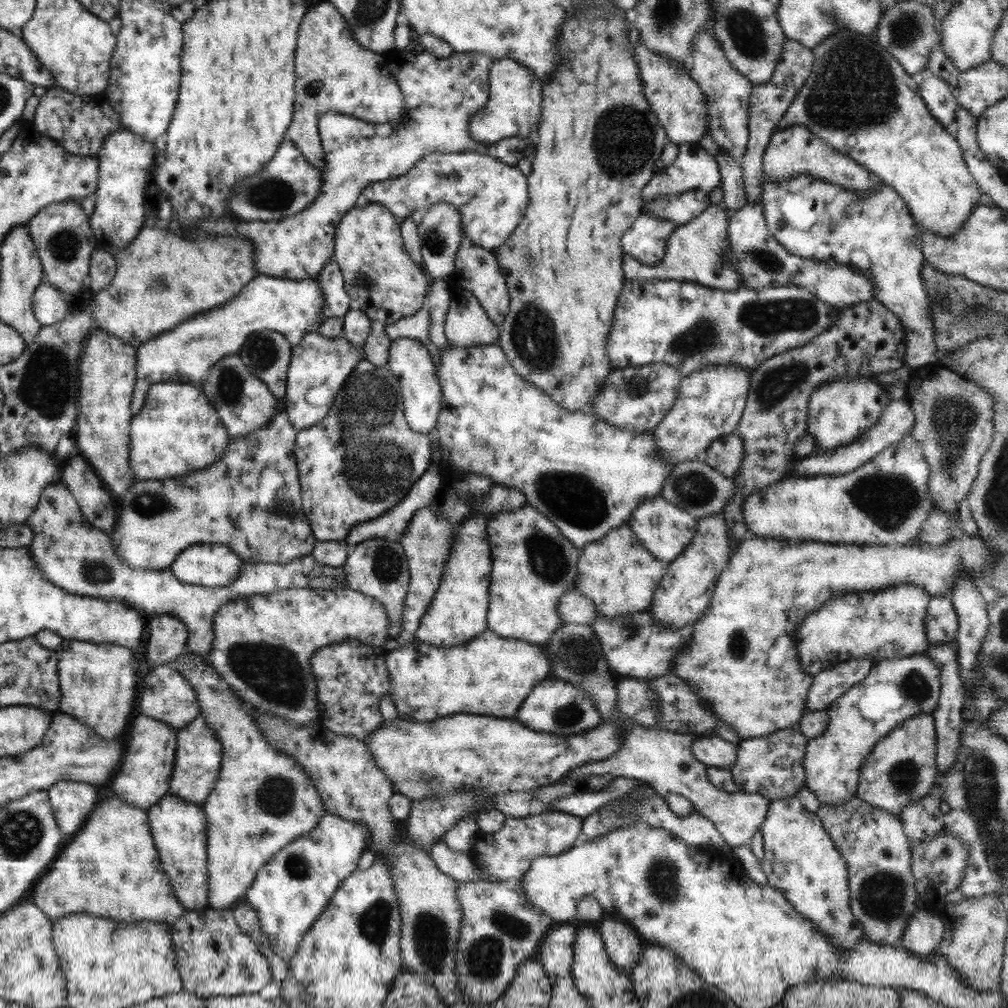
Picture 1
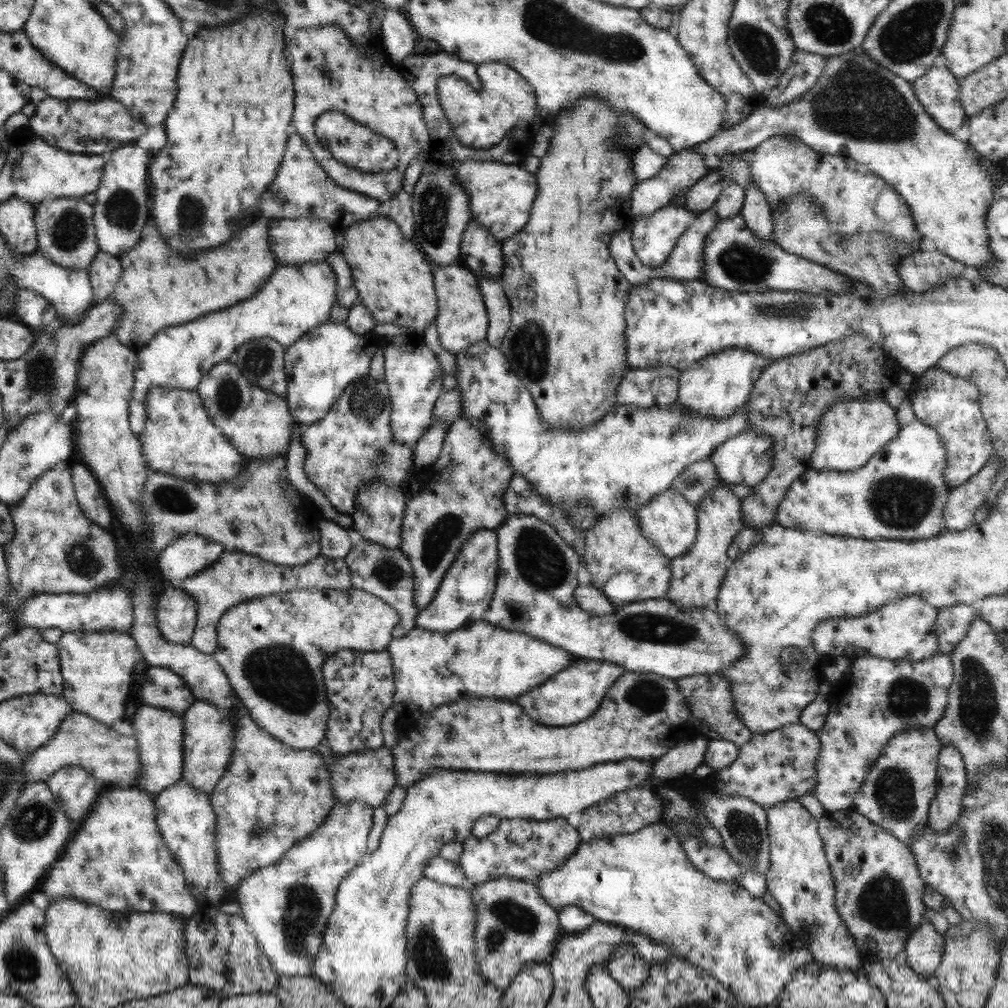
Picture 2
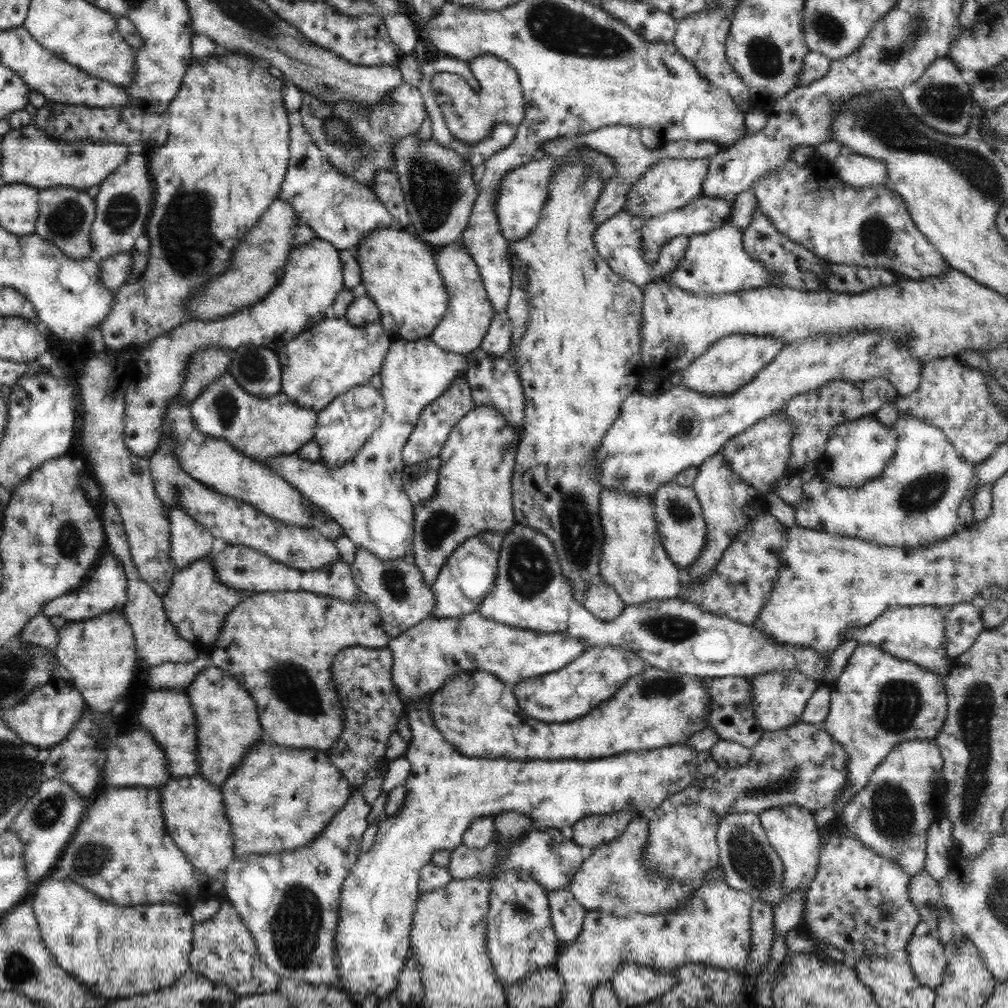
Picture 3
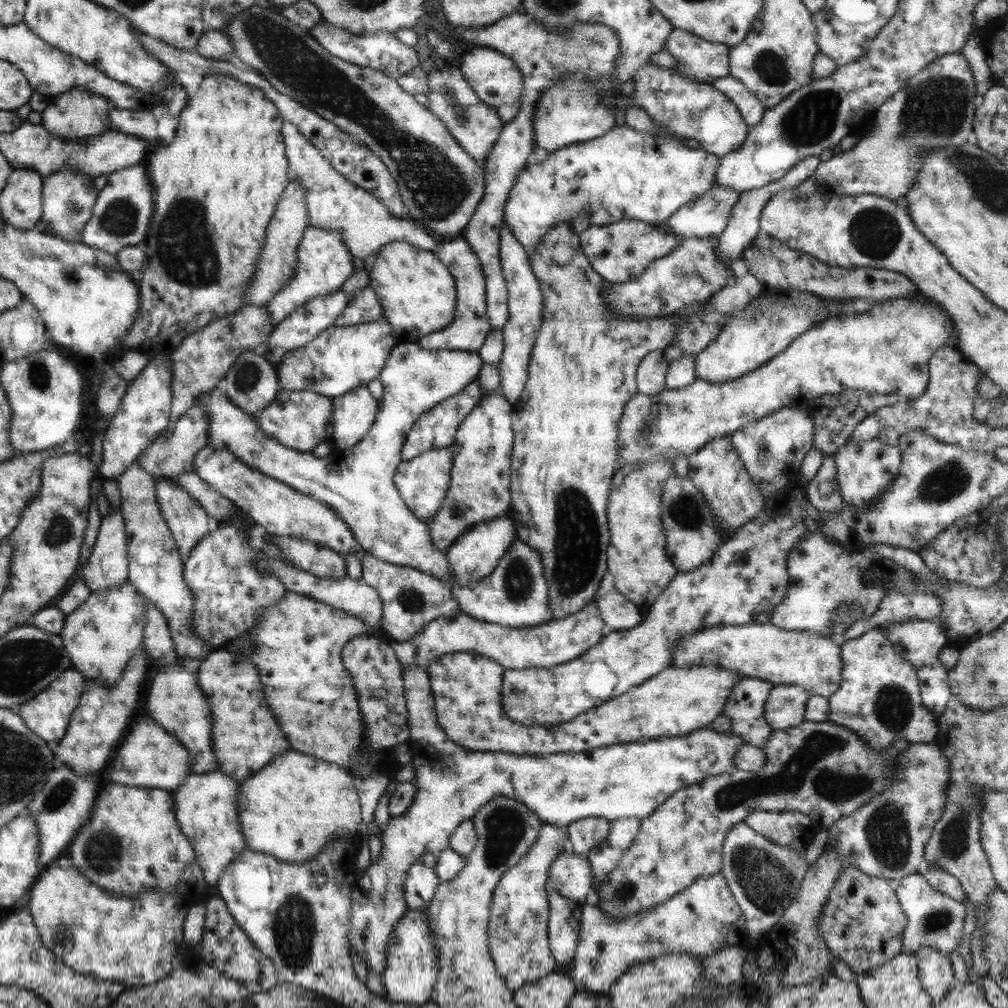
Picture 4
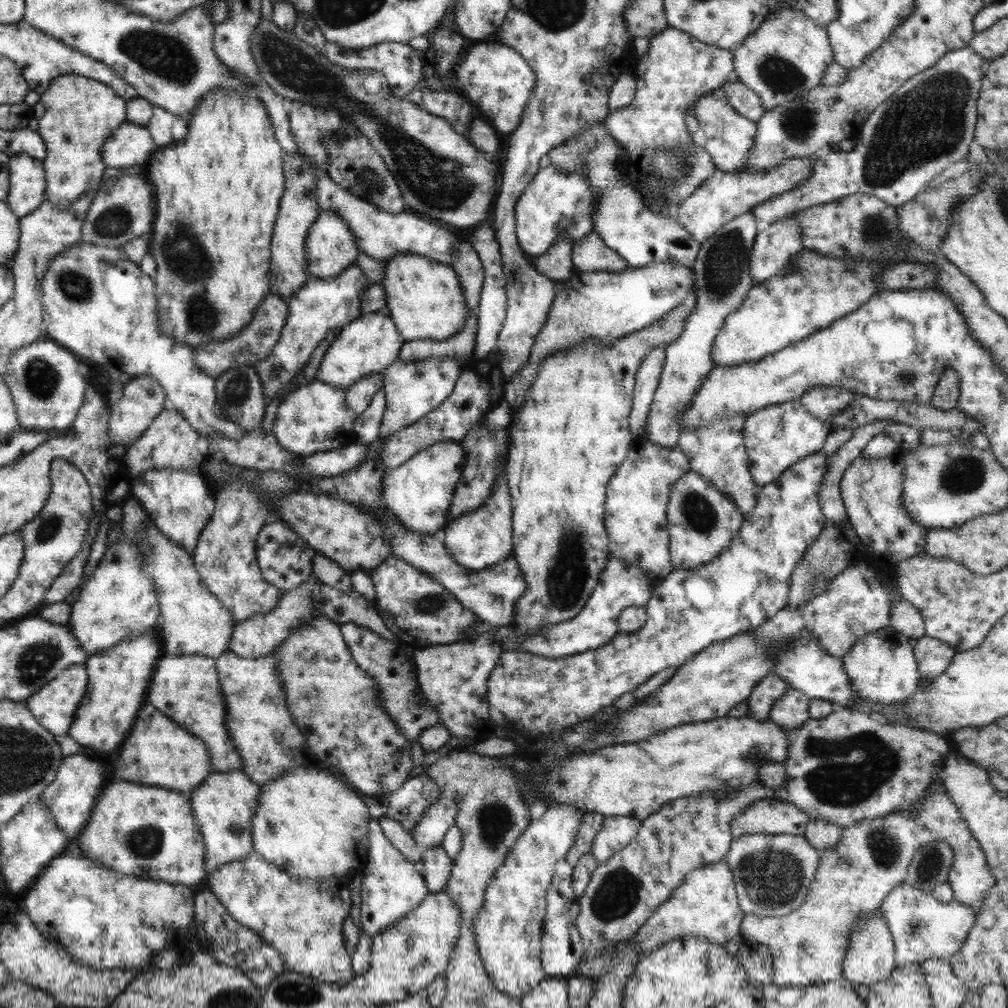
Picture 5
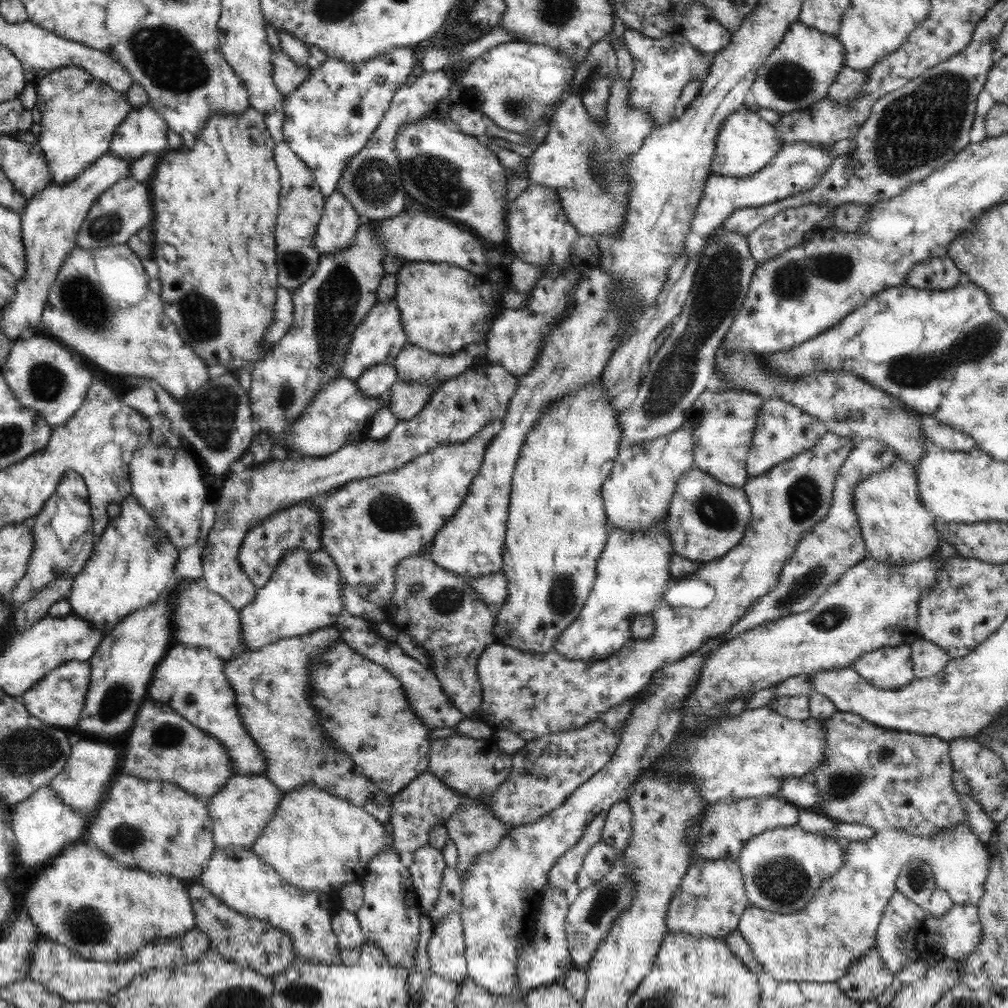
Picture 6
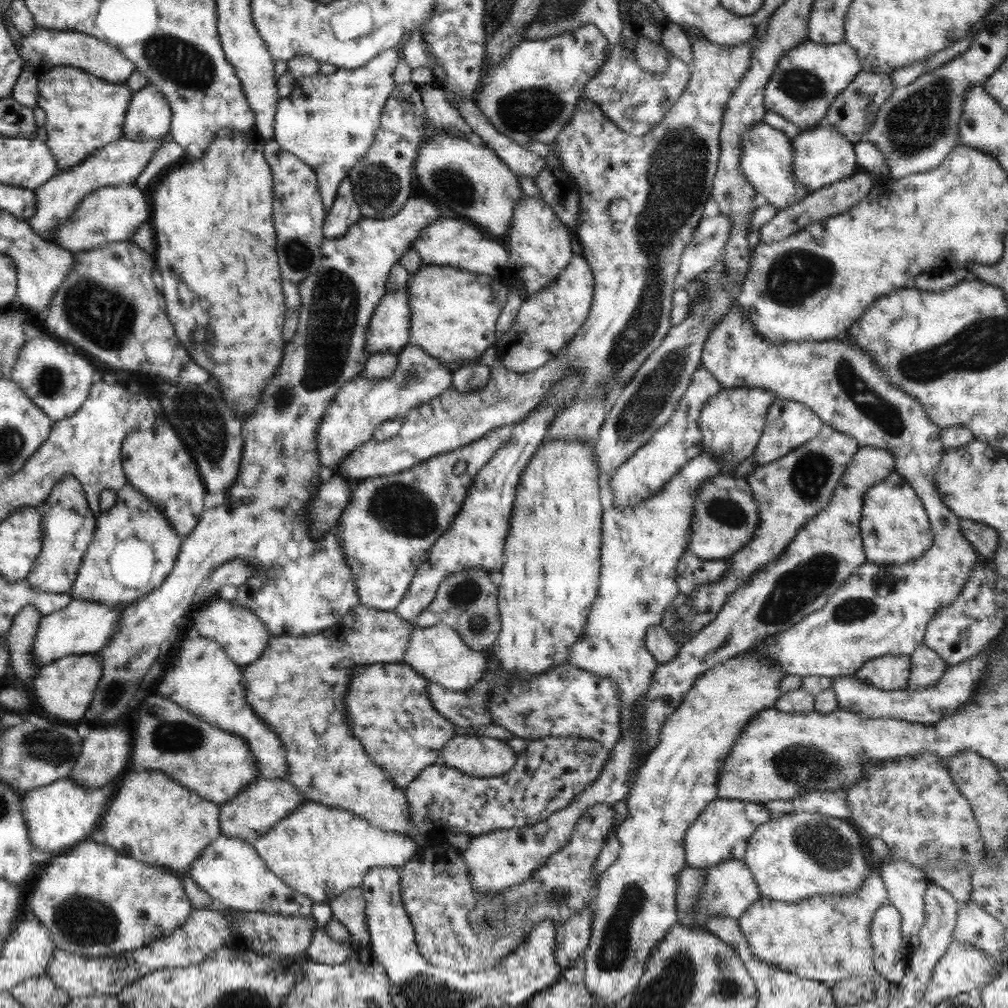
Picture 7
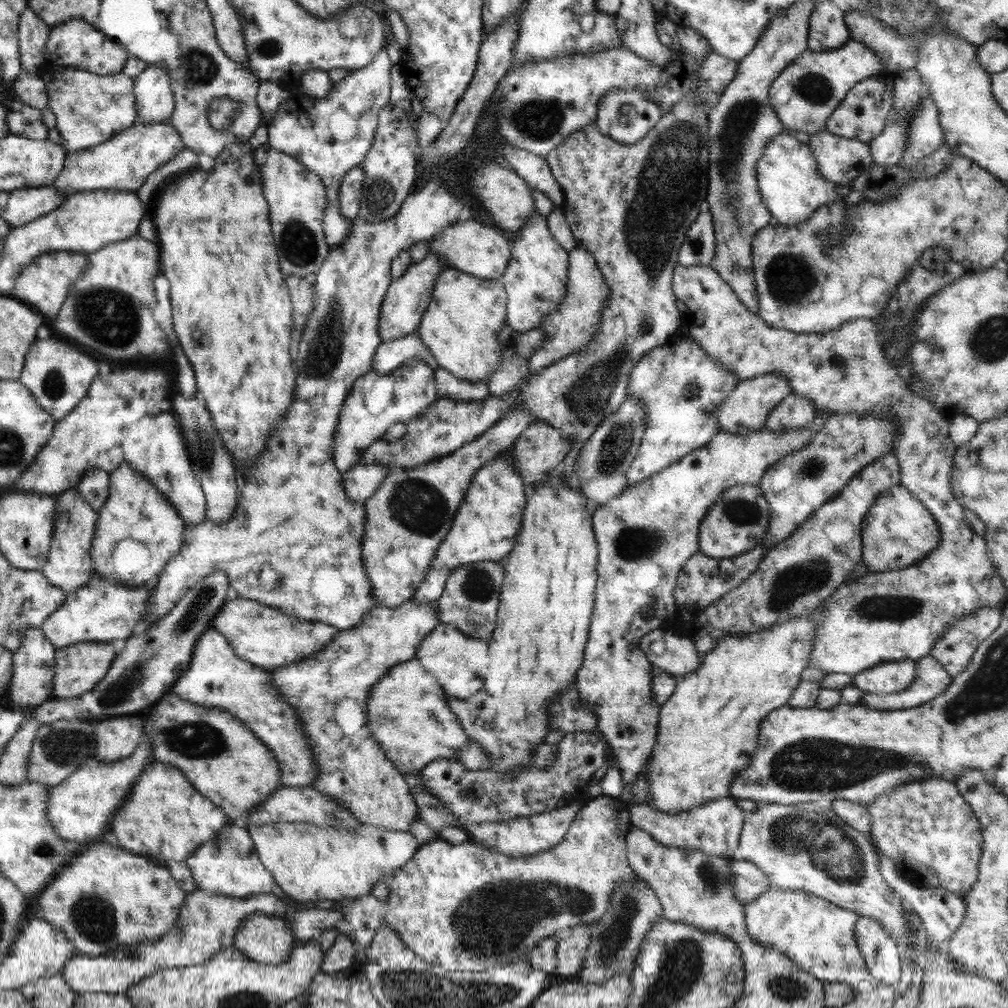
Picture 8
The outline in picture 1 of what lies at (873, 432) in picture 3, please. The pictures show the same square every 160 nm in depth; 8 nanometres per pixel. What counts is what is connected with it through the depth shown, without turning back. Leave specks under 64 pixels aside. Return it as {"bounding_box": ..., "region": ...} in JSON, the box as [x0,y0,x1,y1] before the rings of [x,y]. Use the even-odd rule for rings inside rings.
{"bounding_box":[806,379,888,453],"region":[[[837,379],[820,384],[810,394],[806,416],[806,432],[815,439],[813,453],[831,451],[859,439],[863,432],[879,420],[888,401],[882,385],[873,379]]]}

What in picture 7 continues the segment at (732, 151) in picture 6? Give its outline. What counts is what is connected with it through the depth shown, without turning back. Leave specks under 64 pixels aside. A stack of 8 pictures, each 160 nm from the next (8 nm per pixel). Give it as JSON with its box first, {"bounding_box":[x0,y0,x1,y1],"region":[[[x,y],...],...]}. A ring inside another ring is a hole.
{"bounding_box":[738,121,809,210],"region":[[[763,121],[740,136],[738,169],[743,173],[743,178],[753,187],[754,192],[762,195],[766,203],[775,210],[787,208],[809,193],[792,175],[791,165],[794,157],[792,154],[794,148],[790,139]]]}

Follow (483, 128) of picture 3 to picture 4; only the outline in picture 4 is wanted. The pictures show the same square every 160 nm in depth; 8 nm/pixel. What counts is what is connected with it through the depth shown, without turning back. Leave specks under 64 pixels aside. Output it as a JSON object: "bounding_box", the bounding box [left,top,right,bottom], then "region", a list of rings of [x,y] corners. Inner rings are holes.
{"bounding_box":[458,47,522,122],"region":[[[471,47],[461,56],[458,69],[483,105],[493,109],[501,122],[509,122],[518,113],[522,76],[510,58],[490,48]]]}

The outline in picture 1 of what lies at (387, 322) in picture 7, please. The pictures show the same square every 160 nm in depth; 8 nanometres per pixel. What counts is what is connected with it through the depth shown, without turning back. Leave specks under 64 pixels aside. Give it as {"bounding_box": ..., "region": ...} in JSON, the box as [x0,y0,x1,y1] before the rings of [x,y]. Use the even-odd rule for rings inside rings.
{"bounding_box":[283,330,364,432],"region":[[[310,330],[303,334],[299,344],[291,347],[290,358],[283,403],[289,424],[297,432],[317,424],[326,415],[336,392],[355,369],[355,365],[364,358],[364,354],[361,348],[351,346],[342,336],[327,340],[316,330]]]}

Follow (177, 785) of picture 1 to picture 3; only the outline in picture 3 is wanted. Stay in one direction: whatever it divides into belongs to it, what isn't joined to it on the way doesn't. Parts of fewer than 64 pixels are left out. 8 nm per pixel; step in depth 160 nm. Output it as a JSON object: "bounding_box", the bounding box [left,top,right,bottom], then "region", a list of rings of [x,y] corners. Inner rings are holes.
{"bounding_box":[184,664,265,786],"region":[[[207,664],[193,677],[190,684],[185,687],[184,692],[191,703],[196,724],[197,775],[203,777],[207,784],[221,786],[223,781],[234,771],[234,767],[243,760],[247,751],[265,736],[258,721],[255,701],[240,685],[240,682],[237,682],[233,677],[225,676],[220,668],[211,664]]]}

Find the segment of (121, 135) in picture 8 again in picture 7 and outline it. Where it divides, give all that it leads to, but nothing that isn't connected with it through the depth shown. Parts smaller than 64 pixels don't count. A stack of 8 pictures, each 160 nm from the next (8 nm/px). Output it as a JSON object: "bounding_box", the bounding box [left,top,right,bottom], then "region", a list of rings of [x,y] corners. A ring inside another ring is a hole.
{"bounding_box":[27,136,162,244],"region":[[[121,136],[109,144],[98,148],[86,156],[80,163],[73,167],[57,170],[41,186],[33,191],[35,197],[35,212],[27,220],[32,231],[40,239],[54,244],[52,232],[76,209],[80,200],[91,191],[101,187],[119,186],[121,184],[134,184],[137,176],[141,174],[145,164],[149,162],[153,151],[162,143],[162,140],[135,142]]]}

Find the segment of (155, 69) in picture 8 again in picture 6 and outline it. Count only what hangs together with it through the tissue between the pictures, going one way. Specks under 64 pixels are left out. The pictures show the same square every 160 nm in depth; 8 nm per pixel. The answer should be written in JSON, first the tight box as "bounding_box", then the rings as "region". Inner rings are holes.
{"bounding_box":[108,104,168,161],"region":[[[148,104],[132,108],[115,129],[108,154],[128,161],[157,152],[166,146],[168,126]]]}

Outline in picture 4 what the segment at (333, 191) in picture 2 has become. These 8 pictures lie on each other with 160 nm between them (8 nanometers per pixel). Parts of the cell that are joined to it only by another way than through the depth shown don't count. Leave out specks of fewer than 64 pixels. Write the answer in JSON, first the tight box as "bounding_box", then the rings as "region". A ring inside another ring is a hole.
{"bounding_box":[281,121,437,268],"region":[[[283,121],[281,140],[287,159],[288,182],[299,183],[304,190],[308,224],[332,232],[347,247],[352,257],[363,261],[364,268],[372,267],[374,253],[391,242],[406,242],[415,248],[432,251],[437,243],[423,227],[409,218],[393,216],[370,192],[355,186],[335,172],[319,151],[290,122]]]}

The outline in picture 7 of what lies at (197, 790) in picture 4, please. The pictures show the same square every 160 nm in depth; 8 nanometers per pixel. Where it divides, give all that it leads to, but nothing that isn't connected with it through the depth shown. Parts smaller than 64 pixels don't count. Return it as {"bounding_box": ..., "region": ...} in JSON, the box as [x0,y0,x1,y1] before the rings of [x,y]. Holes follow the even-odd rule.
{"bounding_box":[217,776,306,842],"region":[[[258,776],[257,779],[249,783],[243,791],[237,793],[233,799],[218,806],[219,813],[217,813],[217,818],[220,834],[247,842],[253,842],[264,832],[267,832],[269,828],[273,827],[275,822],[293,813],[293,810],[299,808],[299,805],[305,800],[306,799],[297,792],[297,788],[295,788],[293,784],[289,784],[287,780],[268,780]]]}

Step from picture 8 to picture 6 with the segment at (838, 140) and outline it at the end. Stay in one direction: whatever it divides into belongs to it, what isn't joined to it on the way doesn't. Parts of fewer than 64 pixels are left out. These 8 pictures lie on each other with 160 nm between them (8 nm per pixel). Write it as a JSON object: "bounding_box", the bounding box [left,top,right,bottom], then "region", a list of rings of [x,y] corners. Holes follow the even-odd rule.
{"bounding_box":[690,143,834,238],"region":[[[783,143],[777,154],[753,176],[733,178],[710,173],[691,219],[690,231],[705,238],[738,208],[763,206],[813,188],[834,156],[818,144]]]}

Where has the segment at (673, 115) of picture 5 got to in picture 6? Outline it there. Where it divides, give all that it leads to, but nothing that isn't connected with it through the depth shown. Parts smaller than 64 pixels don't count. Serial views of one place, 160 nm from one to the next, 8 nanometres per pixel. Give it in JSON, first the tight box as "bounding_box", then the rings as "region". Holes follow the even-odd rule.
{"bounding_box":[622,29,709,128],"region":[[[625,29],[622,35],[622,42],[632,58],[632,73],[626,84],[628,105],[646,112],[654,124],[652,128],[670,123],[674,119],[673,106],[681,96],[681,89],[691,80],[701,82],[709,70],[709,61],[705,63],[703,53],[697,52],[676,32],[659,39],[647,38],[629,29]]]}

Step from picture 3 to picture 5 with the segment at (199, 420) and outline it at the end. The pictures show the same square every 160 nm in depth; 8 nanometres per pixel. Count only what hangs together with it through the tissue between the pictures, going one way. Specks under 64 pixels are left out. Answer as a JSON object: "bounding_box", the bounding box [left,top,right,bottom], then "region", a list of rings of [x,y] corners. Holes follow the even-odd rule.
{"bounding_box":[120,381,356,478],"region":[[[323,381],[300,384],[283,396],[276,410],[271,433],[277,444],[287,452],[305,456],[325,452],[341,444],[352,443],[354,440],[352,426],[356,416],[348,409],[344,401],[344,390],[339,387],[331,386]],[[168,406],[163,408],[144,431],[139,440],[135,440],[135,444],[126,448],[120,459],[131,478],[143,471],[156,468],[187,469],[196,475],[202,475],[199,466],[203,461],[203,455],[195,449],[199,435],[177,411]]]}

